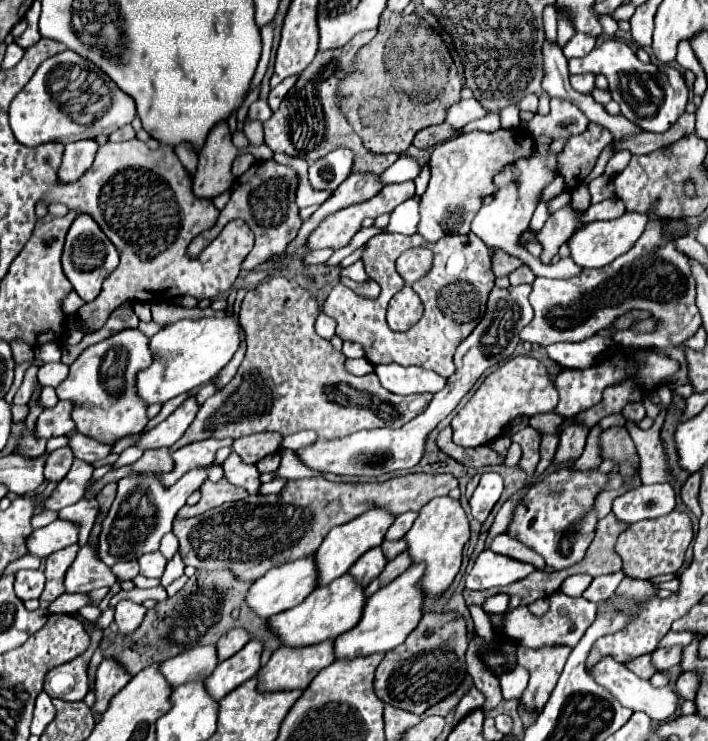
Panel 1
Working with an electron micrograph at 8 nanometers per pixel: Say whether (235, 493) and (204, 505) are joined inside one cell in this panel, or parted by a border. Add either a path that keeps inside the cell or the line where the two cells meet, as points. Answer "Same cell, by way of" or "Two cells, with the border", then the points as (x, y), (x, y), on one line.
Same cell, by way of (216, 497)

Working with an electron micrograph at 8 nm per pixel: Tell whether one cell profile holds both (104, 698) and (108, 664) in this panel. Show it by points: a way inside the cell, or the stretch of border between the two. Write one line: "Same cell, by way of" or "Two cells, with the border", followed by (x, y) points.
Same cell, by way of (102, 694)

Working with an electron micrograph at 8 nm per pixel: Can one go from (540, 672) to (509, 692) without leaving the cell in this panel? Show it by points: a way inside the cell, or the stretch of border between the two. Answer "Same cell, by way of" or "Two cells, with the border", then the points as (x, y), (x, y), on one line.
Two cells, with the border (516, 664), (528, 668), (530, 673), (530, 679), (527, 688), (525, 689), (525, 691), (523, 691), (523, 695), (521, 695), (521, 698), (517, 702)

